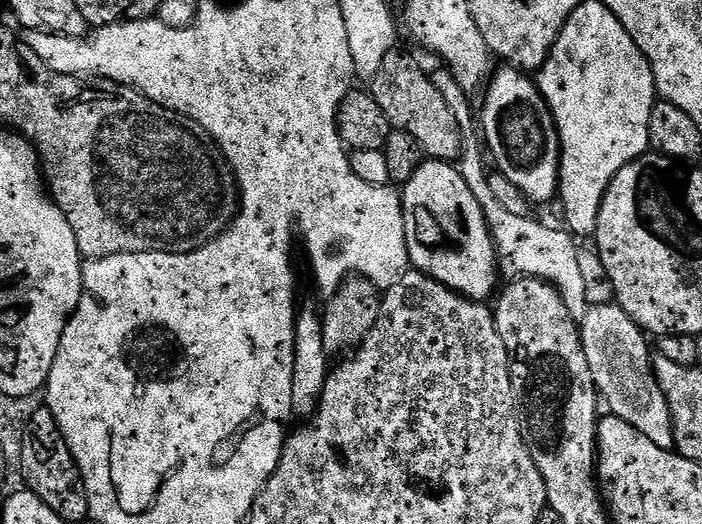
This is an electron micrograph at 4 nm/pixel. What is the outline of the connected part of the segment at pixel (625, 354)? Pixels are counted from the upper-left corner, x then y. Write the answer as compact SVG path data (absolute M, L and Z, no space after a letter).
M615 302L593 303L586 318L579 321L579 326L586 362L590 362L590 374L596 383L599 399L608 403L607 411L622 418L622 422L630 422L630 426L634 426L638 434L646 434L654 446L675 449L670 406L656 381L656 372L652 369L654 352L644 329L639 328L630 314Z

